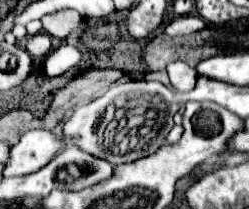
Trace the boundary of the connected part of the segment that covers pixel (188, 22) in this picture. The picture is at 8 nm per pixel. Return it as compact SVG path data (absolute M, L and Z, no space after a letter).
M181 16L181 18L175 18L173 22L169 22L165 26L165 32L171 34L171 36L175 36L175 34L191 34L191 32L203 30L205 26L207 24L199 16Z

